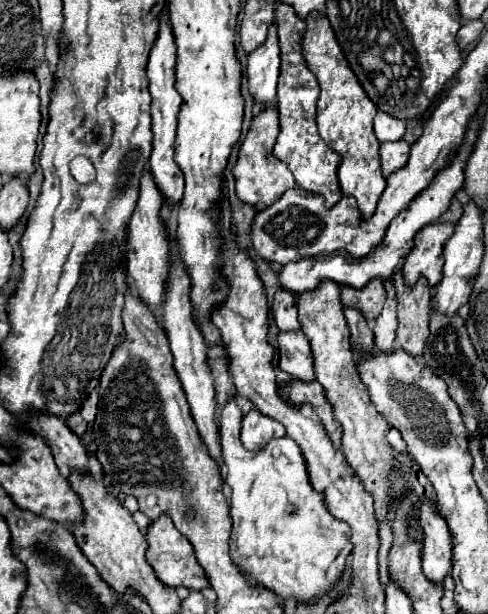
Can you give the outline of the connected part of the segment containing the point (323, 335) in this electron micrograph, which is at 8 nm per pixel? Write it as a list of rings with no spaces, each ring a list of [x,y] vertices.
[[[324,282],[320,290],[306,290],[298,296],[298,320],[302,332],[308,336],[312,352],[314,352],[314,370],[316,380],[324,386],[330,404],[334,406],[336,420],[340,420],[344,434],[342,434],[342,450],[356,470],[360,482],[366,490],[374,496],[376,518],[382,522],[388,518],[390,510],[390,496],[388,496],[388,470],[396,466],[396,452],[386,440],[386,434],[392,426],[372,406],[364,384],[356,372],[356,356],[350,346],[350,330],[344,318],[344,306],[340,302],[340,286],[336,282]]]

